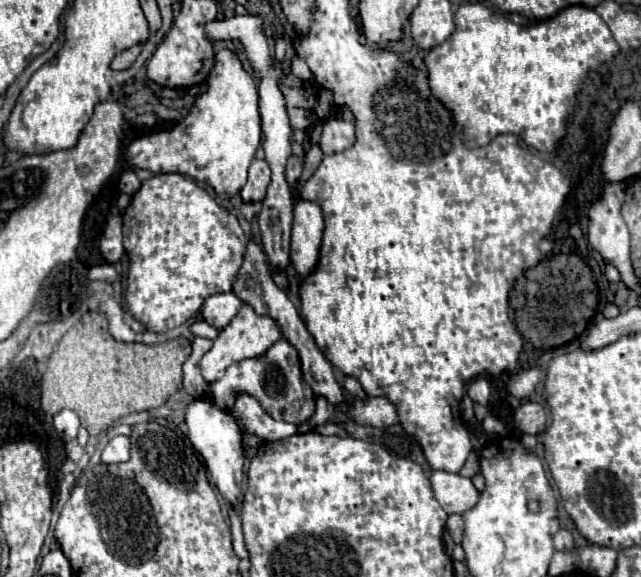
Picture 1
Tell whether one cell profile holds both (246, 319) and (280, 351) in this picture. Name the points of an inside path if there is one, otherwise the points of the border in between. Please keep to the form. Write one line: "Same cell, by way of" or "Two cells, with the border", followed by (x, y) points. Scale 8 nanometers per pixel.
Two cells, with the border (210, 385), (220, 380), (225, 370), (231, 364), (262, 356), (282, 337)

